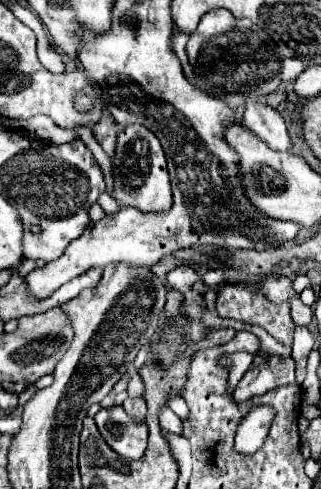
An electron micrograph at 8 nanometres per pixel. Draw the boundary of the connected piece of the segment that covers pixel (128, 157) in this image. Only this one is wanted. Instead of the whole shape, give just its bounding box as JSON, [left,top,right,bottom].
[111,125,173,213]

